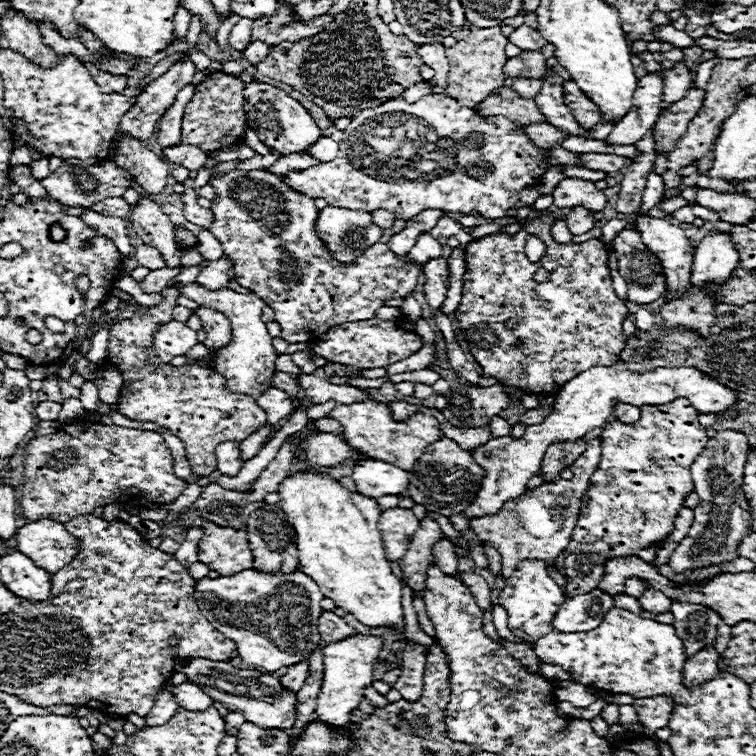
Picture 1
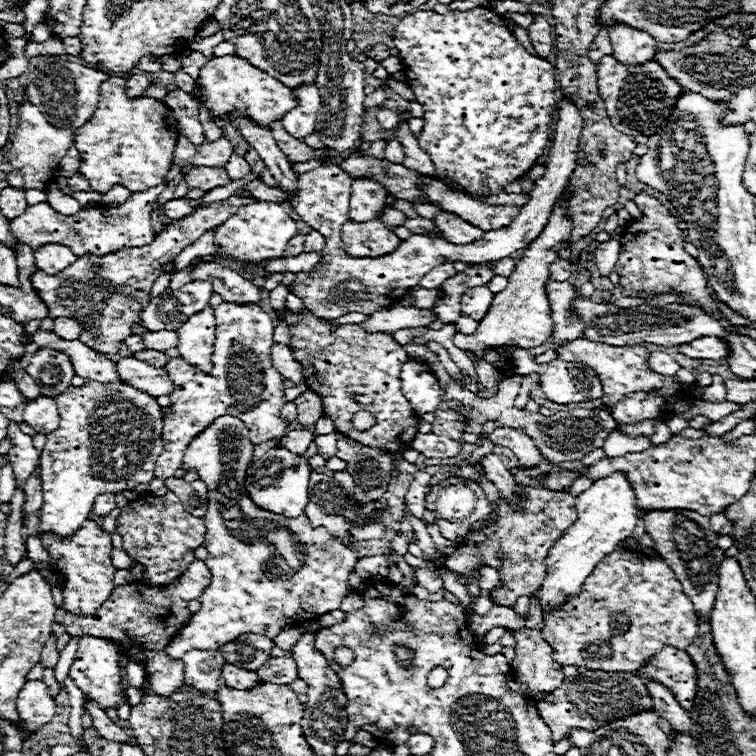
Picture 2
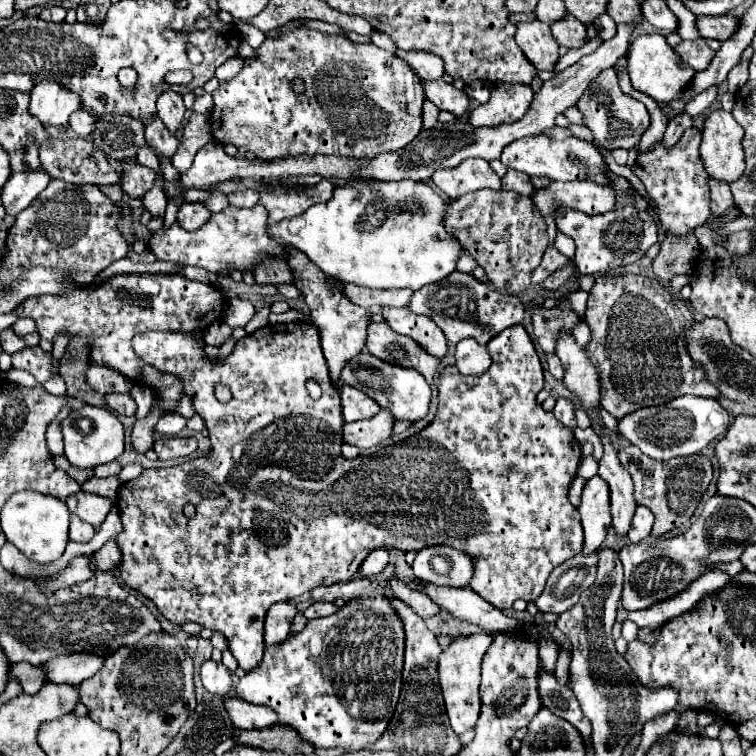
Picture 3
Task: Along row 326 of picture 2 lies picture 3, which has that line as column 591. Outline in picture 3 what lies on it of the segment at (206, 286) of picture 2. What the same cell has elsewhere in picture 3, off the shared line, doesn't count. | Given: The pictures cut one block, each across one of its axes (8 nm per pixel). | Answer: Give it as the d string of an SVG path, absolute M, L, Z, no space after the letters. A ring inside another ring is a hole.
M550 128L542 132L542 136L528 136L528 140L516 140L516 144L508 144L504 148L500 162L508 168L526 172L530 176L548 176L552 180L594 180L600 186L610 186L604 172L608 170L606 162L602 160L600 152L584 140L578 140L570 134L568 128Z

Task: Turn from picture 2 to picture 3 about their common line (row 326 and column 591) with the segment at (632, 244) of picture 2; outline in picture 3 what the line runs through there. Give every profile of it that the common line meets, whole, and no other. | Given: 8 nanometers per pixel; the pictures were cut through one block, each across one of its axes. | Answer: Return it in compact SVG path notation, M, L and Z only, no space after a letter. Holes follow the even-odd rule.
M540 670L540 678L538 678L538 684L540 684L540 698L542 698L542 704L546 704L556 716L568 720L578 732L580 736L588 742L590 740L590 720L582 714L582 708L576 700L576 696L572 694L572 688L566 684L558 684L554 674L548 674L544 670Z

